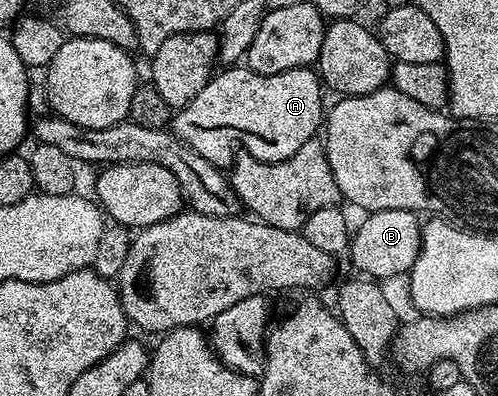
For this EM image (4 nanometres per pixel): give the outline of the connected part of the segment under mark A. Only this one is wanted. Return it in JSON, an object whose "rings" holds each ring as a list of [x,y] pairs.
{"rings":[[[247,65],[220,70],[170,120],[172,134],[206,161],[228,169],[241,152],[261,163],[282,161],[298,153],[321,130],[326,103],[324,107],[320,96],[322,80],[312,67],[295,67],[277,75],[254,73]]]}

